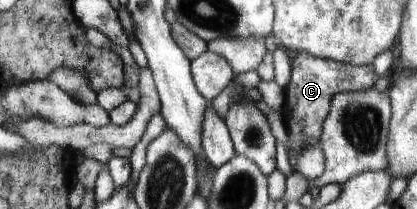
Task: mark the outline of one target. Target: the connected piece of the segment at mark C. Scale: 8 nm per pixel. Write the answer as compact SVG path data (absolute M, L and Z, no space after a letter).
M304 52L291 55L291 68L290 82L284 90L285 100L282 113L294 152L302 152L306 148L314 148L316 144L321 144L324 123L337 95L345 92L364 92L374 87L379 79L372 64L342 64L334 60L328 61L308 56Z

